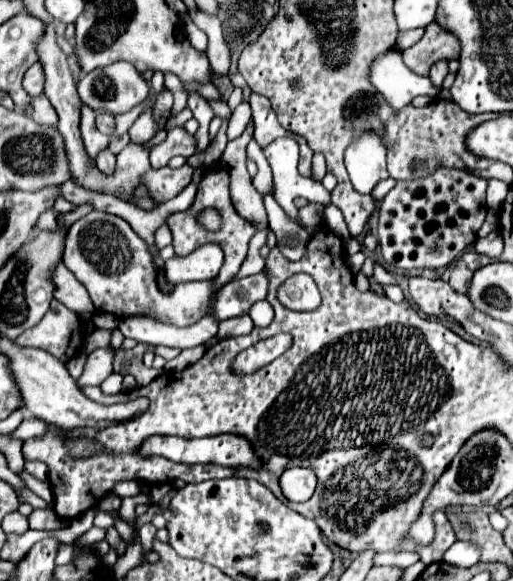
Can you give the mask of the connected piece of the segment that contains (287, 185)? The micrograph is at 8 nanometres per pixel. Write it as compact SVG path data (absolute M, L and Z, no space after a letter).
M282 137L266 145L264 155L270 163L274 175L274 199L278 205L296 219L298 209L294 207L294 197L306 197L308 201L330 203L330 191L308 177L302 177L296 169L298 165L298 143L292 137Z

